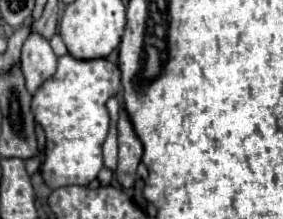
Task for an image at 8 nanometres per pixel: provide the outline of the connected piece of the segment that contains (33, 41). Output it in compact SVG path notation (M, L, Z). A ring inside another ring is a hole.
M36 31L26 37L20 63L26 77L26 89L30 89L30 93L34 93L38 85L42 85L42 81L46 81L46 77L52 77L56 71L56 55L48 39Z

